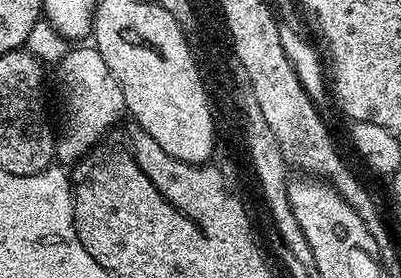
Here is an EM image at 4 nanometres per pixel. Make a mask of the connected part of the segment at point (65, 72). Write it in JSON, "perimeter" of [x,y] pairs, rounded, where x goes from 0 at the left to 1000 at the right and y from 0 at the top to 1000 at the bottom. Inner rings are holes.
{"perimeter":[[[185,169],[167,183],[160,212],[140,237],[157,392],[155,464],[150,450],[140,478],[140,565],[155,586],[190,586],[222,536],[247,518],[254,496],[307,432],[314,406],[299,299],[289,270],[269,255],[259,198],[249,198],[249,183],[232,169],[195,173],[204,169]]]}

